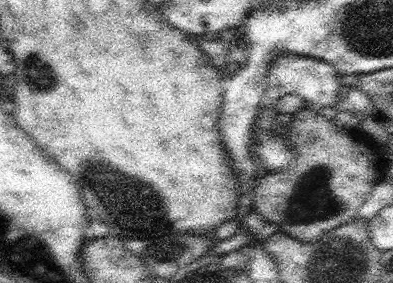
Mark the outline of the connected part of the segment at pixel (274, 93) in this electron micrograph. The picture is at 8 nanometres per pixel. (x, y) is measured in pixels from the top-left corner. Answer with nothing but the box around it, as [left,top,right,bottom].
[259,53,342,112]

